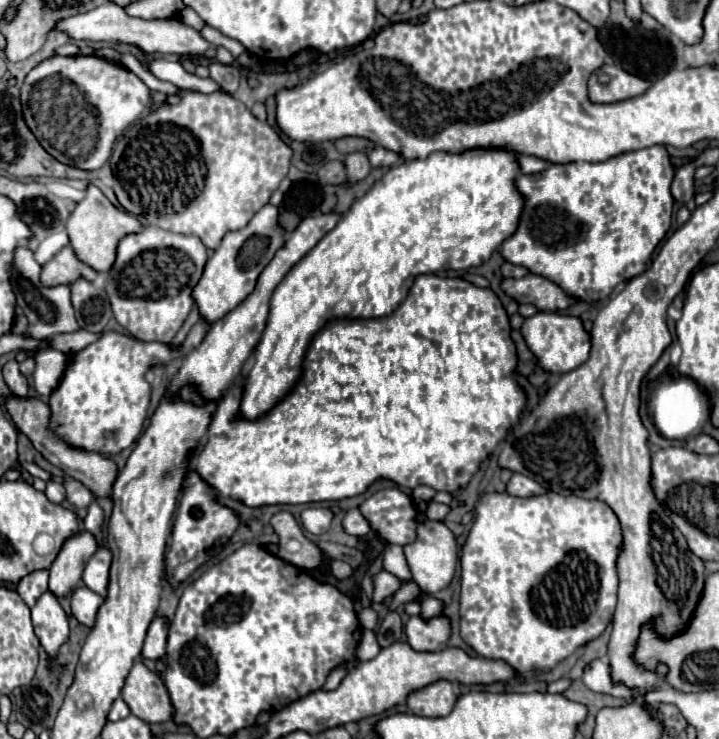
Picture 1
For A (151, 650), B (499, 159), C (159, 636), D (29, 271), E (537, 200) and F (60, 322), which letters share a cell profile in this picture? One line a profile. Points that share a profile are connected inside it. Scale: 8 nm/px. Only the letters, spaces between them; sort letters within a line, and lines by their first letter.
A C
B
D F
E

